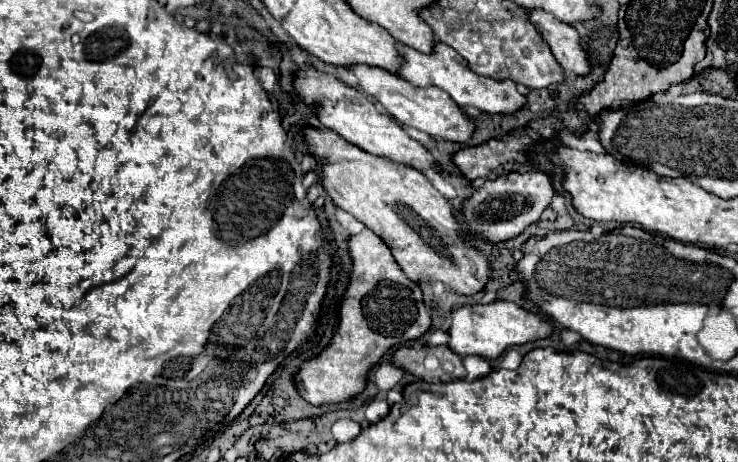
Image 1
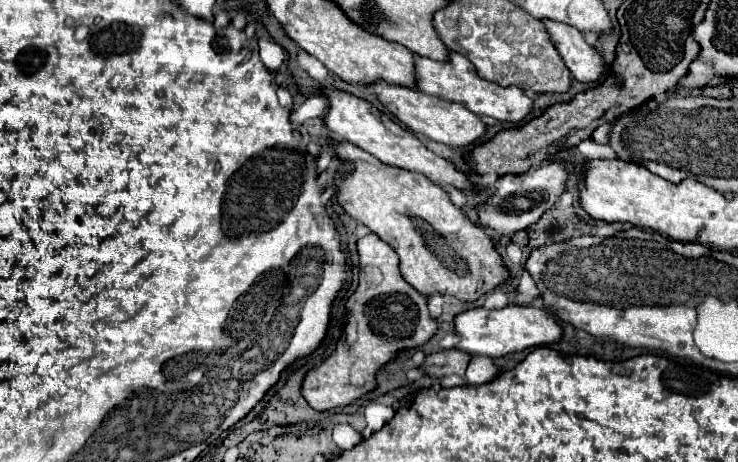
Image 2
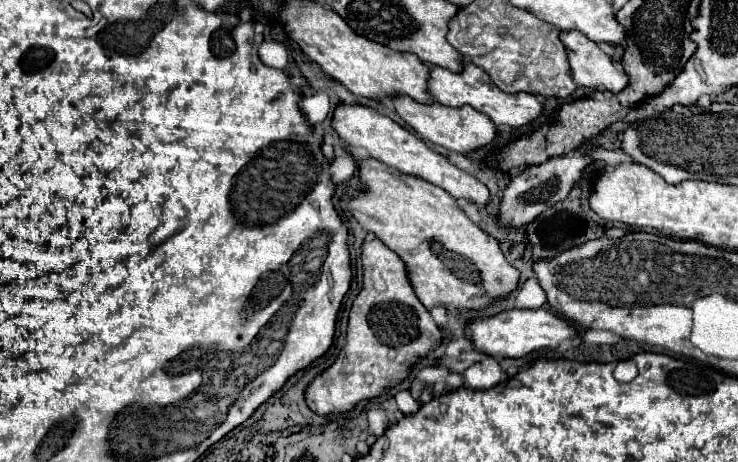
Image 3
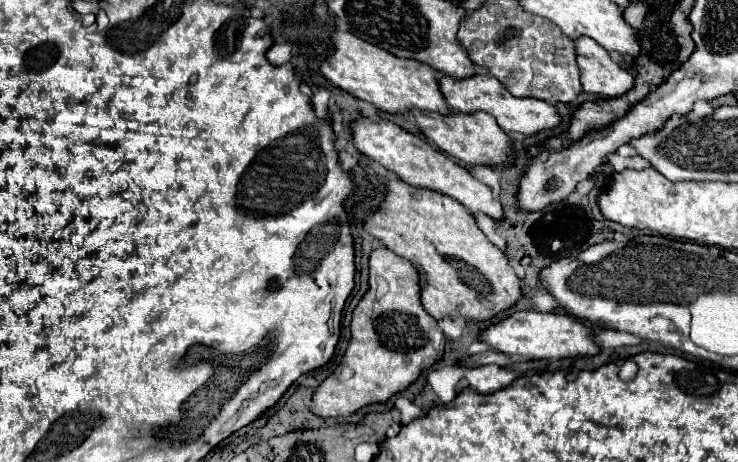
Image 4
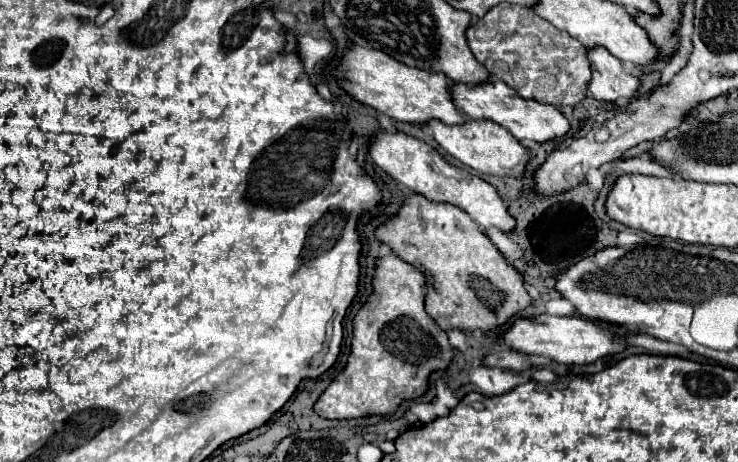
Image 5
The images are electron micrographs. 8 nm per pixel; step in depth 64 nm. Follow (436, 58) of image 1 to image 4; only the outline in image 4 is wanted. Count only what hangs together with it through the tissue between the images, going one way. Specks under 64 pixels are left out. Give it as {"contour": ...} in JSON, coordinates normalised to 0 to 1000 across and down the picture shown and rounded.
{"contour":[[[661,156],[642,160],[637,169],[626,169],[626,173],[596,160],[593,186],[596,186],[596,199],[599,199],[604,225],[610,225],[612,238],[618,238],[618,242],[648,242],[648,238],[661,242],[672,255],[675,273],[683,286],[705,286],[710,294],[718,294],[718,290],[726,290],[732,281],[743,281],[743,277],[751,277],[751,273],[759,268],[759,251],[753,247],[751,229],[740,225],[737,216],[726,216],[726,212],[699,212],[699,208],[694,208]]]}

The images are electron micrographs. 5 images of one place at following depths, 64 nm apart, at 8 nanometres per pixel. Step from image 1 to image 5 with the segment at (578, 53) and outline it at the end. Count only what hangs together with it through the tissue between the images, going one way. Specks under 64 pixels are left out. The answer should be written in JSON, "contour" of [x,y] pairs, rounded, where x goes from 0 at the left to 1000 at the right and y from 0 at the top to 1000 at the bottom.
{"contour":[[[797,104],[802,169],[797,203],[821,221],[851,221],[867,203],[867,173],[848,156],[818,104]]]}

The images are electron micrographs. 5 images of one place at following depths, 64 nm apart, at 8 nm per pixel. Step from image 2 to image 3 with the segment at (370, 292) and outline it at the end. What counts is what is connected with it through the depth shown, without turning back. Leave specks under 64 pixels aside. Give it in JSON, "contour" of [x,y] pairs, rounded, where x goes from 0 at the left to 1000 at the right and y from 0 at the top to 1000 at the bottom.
{"contour":[[[512,515],[496,519],[491,528],[491,584],[493,584],[493,619],[474,667],[469,745],[461,758],[453,788],[439,805],[434,805],[415,840],[415,874],[420,879],[423,892],[434,900],[442,900],[447,892],[472,892],[488,866],[515,857],[523,840],[537,835],[542,823],[553,814],[553,801],[566,779],[566,771],[575,771],[599,736],[599,714],[591,706],[580,667],[564,645],[556,610],[550,606],[547,567]]]}

